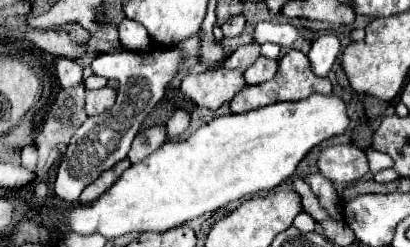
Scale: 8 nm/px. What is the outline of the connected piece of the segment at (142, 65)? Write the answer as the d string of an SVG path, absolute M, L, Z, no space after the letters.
M170 47L170 49L156 49L146 55L132 51L98 55L92 61L90 67L94 75L118 79L120 83L118 99L110 111L104 111L96 117L88 117L70 139L56 171L54 191L58 197L68 197L70 201L76 201L86 189L86 185L90 185L96 177L100 177L102 171L108 171L112 165L116 165L126 157L134 137L138 135L142 121L152 111L152 107L164 97L164 89L176 75L180 59L182 59L180 51L176 51L176 47Z

